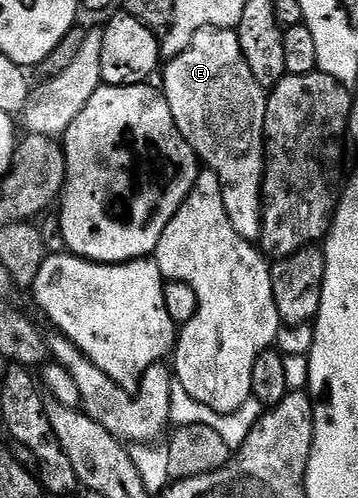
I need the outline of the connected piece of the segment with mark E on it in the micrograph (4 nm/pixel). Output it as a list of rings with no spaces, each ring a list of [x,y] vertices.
[[[202,28],[192,38],[188,50],[173,57],[161,73],[160,91],[176,118],[180,134],[192,146],[195,157],[220,180],[224,194],[224,210],[236,230],[245,240],[254,242],[262,233],[262,173],[266,170],[266,141],[264,118],[266,117],[267,89],[252,78],[248,62],[244,62],[244,50],[240,50],[238,34],[232,28]]]

